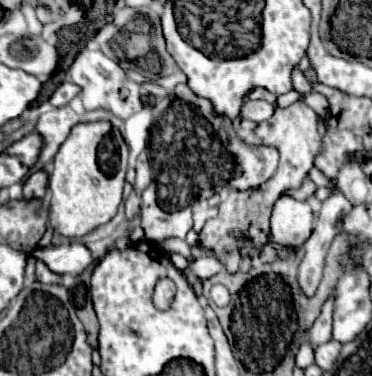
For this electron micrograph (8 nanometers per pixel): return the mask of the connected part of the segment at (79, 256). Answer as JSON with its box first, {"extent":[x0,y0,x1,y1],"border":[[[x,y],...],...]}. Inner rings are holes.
{"extent":[35,241,93,275],"border":[[[67,241],[67,243],[61,243],[59,247],[49,245],[45,249],[37,249],[35,257],[43,259],[45,265],[57,275],[63,275],[63,273],[79,275],[93,263],[91,251],[79,241]]]}

